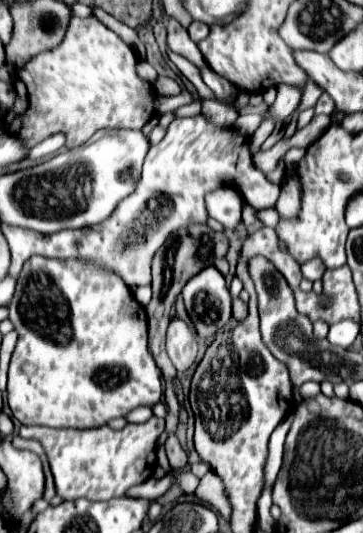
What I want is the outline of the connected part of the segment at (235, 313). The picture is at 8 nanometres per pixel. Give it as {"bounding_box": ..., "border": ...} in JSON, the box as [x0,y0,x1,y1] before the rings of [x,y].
{"bounding_box":[232,297,247,321],"border":[[[233,297],[232,300],[232,318],[235,319],[235,321],[243,321],[243,319],[247,319],[247,305],[245,305],[245,302],[241,301],[239,297]]]}

